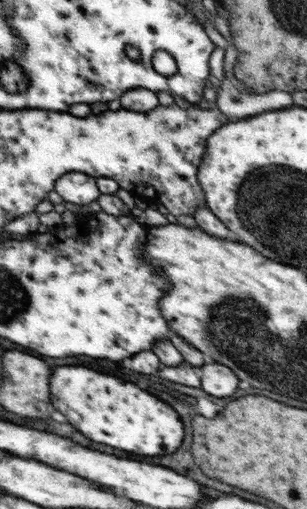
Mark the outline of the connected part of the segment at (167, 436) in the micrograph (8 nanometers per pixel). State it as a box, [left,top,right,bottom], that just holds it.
[53,367,183,457]

